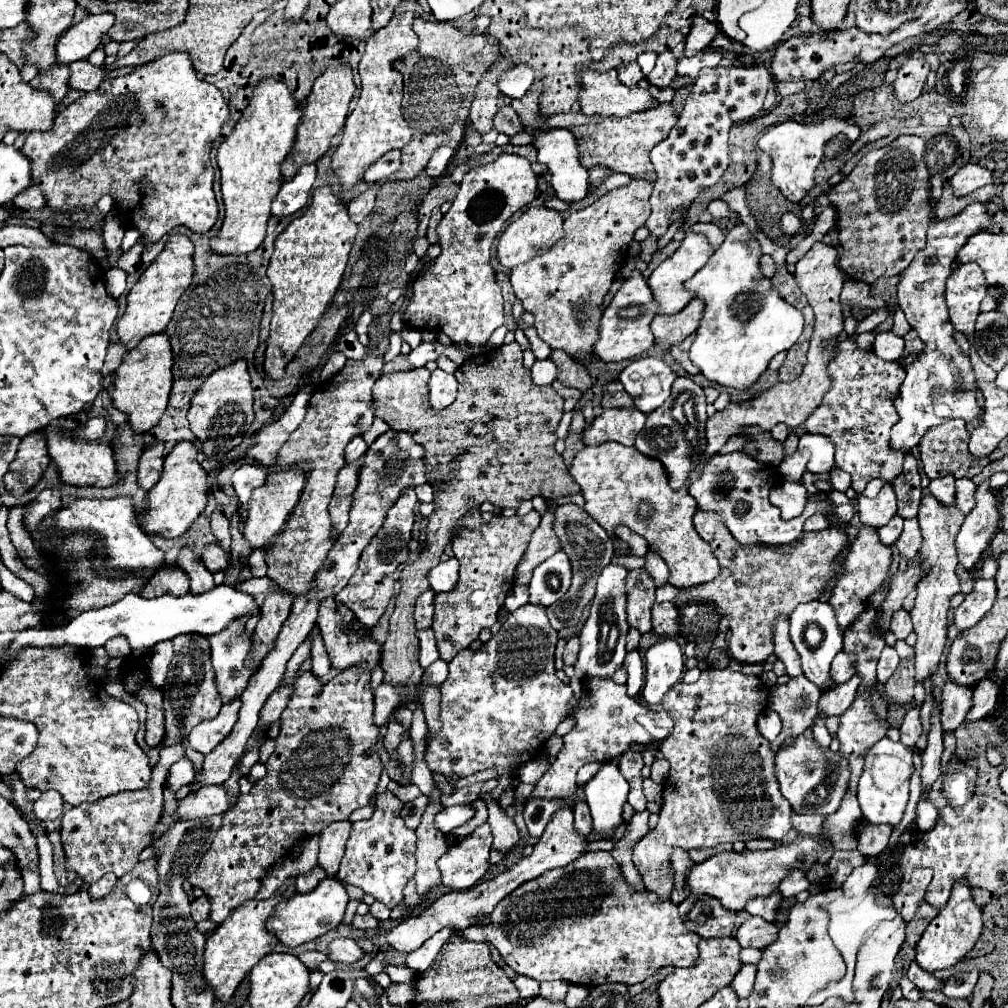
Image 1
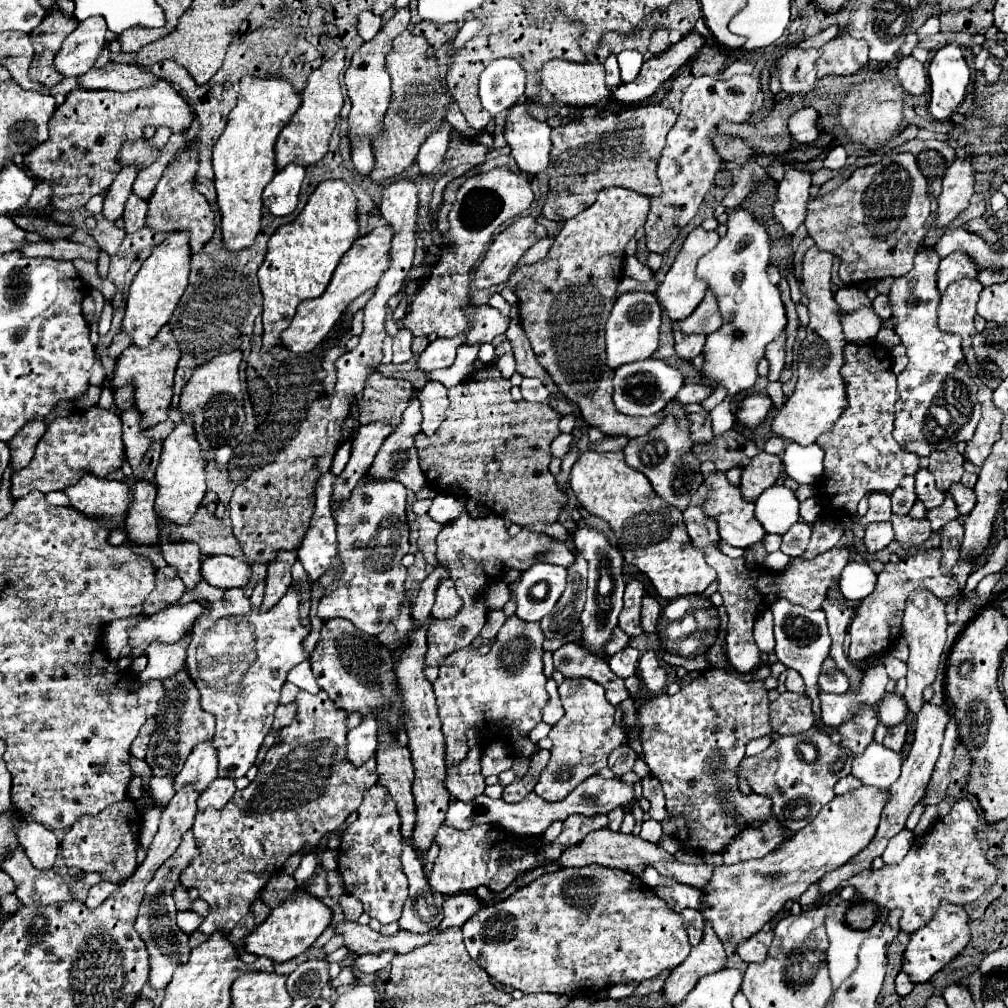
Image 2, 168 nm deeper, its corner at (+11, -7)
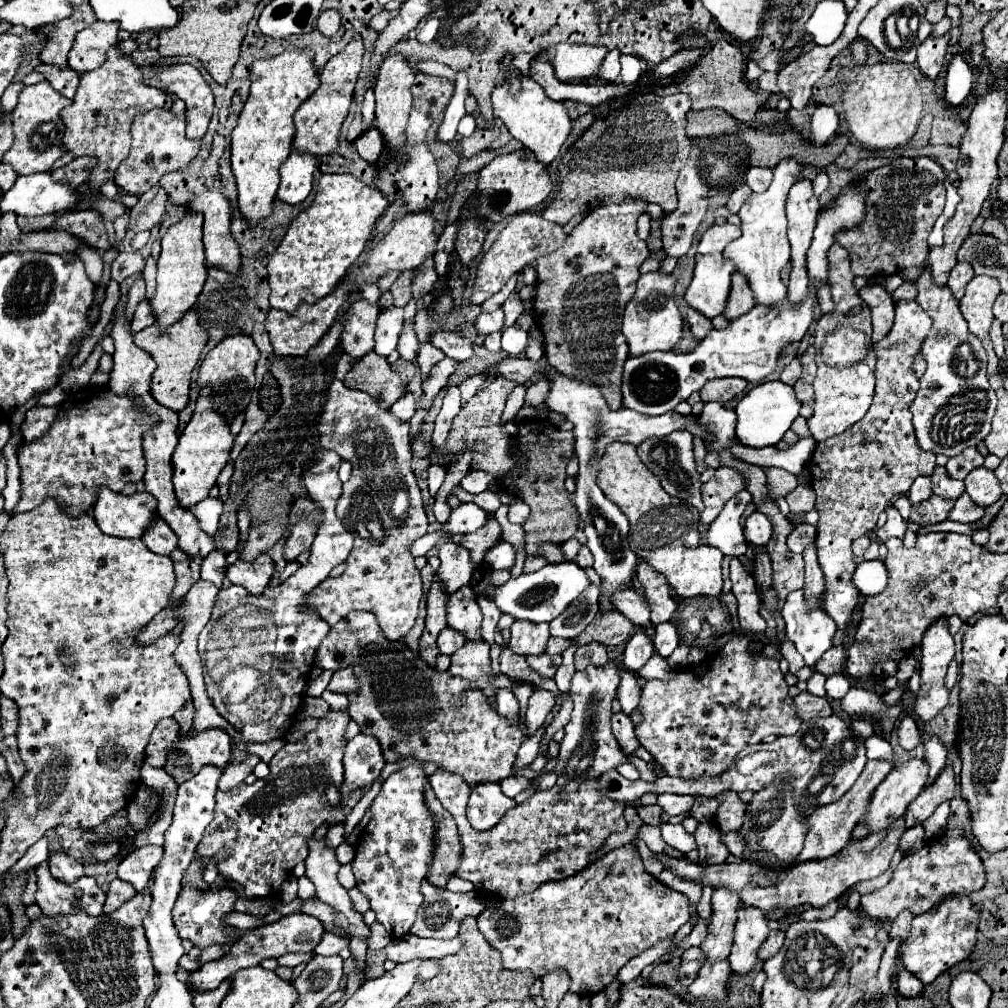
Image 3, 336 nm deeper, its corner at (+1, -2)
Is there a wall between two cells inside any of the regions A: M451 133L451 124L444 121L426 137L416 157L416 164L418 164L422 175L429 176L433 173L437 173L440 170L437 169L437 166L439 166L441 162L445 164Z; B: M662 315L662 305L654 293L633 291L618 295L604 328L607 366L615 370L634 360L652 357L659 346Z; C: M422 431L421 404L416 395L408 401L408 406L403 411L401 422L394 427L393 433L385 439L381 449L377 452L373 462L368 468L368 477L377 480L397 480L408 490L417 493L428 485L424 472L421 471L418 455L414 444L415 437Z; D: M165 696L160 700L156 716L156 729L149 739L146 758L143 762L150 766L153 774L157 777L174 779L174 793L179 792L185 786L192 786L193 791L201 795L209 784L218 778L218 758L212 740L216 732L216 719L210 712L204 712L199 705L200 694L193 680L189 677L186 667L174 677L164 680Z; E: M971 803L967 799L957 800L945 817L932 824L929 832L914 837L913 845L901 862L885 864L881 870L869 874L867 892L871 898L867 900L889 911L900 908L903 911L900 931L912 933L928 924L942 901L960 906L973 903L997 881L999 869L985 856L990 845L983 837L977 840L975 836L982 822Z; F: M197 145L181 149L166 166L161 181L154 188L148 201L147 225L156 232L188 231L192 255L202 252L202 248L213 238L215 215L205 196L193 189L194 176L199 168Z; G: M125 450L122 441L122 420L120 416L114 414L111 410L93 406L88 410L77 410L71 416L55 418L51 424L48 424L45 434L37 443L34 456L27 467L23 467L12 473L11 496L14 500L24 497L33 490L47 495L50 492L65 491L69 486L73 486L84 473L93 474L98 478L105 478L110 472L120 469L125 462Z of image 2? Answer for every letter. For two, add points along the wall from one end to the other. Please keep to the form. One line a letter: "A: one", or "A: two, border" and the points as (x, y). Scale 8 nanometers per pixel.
A: one
B: one
C: one
D: two, border (211, 742), (203, 741), (199, 743), (188, 754), (174, 779)
E: one
F: one
G: one

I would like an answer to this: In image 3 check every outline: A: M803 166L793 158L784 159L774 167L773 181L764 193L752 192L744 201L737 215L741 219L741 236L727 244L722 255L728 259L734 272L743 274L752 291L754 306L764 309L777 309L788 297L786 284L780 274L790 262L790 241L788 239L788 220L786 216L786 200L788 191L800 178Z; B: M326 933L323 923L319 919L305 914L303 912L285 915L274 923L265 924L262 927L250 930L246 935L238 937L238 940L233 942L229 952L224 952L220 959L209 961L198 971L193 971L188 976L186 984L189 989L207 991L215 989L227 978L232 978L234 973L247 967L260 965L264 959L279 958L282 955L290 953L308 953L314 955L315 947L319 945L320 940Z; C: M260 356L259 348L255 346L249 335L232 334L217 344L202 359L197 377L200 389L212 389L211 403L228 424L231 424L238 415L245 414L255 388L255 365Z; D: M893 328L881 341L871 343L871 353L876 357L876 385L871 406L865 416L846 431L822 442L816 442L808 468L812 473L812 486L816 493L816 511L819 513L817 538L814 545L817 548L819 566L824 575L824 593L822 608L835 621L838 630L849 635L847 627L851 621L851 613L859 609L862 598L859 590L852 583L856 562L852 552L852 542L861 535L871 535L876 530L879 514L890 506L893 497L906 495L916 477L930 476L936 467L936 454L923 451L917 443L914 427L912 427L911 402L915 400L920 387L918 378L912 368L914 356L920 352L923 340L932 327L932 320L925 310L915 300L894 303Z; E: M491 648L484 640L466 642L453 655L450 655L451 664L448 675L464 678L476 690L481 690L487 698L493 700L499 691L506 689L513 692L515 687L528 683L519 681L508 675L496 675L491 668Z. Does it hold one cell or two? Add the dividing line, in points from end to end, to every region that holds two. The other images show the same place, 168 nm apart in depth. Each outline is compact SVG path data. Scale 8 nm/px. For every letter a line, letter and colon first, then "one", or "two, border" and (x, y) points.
A: one
B: one
C: one
D: one
E: one

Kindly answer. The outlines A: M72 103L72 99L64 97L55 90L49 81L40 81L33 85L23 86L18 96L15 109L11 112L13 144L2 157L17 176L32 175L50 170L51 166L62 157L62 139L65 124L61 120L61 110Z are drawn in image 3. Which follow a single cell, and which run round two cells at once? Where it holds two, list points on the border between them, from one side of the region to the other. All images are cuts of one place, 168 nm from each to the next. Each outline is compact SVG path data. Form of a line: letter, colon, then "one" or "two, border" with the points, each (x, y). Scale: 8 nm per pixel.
A: one

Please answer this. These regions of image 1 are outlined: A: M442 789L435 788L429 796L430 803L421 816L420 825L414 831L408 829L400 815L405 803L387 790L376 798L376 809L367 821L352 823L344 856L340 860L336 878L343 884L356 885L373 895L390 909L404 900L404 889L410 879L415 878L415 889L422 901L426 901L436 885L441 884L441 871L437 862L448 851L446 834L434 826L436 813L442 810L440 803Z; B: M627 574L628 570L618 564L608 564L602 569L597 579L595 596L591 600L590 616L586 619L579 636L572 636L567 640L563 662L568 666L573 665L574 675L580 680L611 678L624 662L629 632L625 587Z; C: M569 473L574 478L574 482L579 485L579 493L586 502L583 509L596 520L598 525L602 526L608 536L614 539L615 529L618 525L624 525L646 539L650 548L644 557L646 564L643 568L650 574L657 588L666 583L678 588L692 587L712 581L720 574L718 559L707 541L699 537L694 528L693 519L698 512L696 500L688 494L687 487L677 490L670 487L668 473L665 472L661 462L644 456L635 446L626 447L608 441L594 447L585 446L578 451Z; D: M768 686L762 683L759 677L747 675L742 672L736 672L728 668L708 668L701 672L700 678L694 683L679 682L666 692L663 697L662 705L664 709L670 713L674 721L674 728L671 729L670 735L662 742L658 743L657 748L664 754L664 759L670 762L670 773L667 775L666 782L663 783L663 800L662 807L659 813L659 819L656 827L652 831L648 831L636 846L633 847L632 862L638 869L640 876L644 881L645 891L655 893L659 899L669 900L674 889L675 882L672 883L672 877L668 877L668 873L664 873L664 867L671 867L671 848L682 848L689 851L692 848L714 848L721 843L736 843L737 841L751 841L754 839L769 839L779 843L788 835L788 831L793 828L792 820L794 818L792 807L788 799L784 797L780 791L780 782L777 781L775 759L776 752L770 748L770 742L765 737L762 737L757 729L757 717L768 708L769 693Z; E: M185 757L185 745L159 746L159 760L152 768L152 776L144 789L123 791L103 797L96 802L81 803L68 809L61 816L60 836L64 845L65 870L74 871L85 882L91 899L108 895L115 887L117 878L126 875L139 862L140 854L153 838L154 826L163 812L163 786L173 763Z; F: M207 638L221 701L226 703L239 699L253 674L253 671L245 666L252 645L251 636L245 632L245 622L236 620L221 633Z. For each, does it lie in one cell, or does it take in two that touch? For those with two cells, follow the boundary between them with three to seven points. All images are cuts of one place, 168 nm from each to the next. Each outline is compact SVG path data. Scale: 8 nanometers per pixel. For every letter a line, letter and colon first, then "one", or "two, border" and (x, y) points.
A: two, border (415, 831), (416, 847), (414, 856), (416, 868), (414, 877)
B: two, border (579, 636), (578, 652), (573, 666)
C: two, border (650, 547), (661, 557), (667, 566), (667, 582)
D: one
E: two, border (117, 877), (112, 872), (108, 872), (86, 885)
F: one

